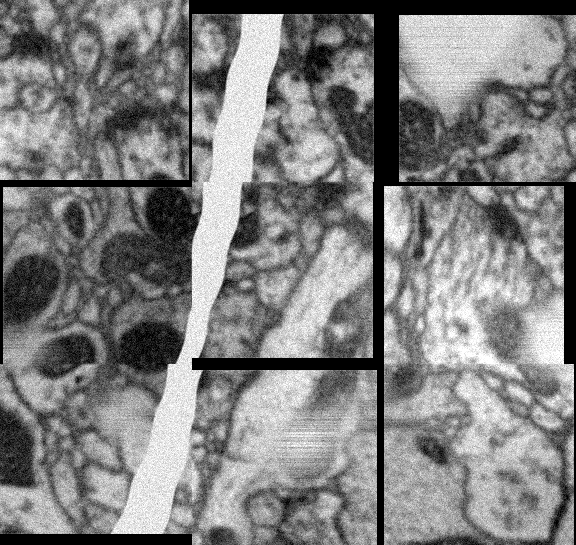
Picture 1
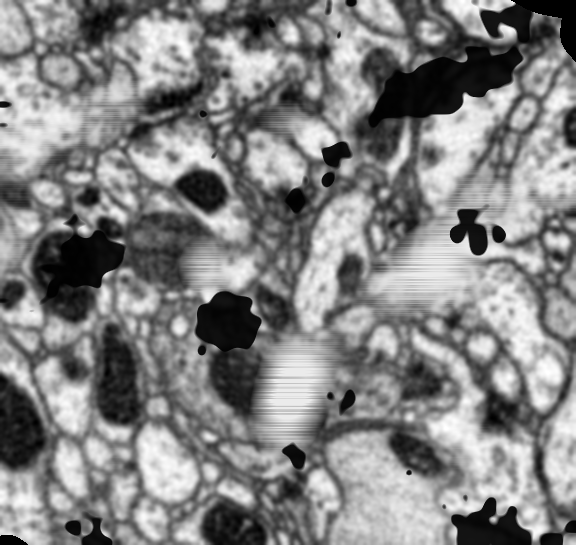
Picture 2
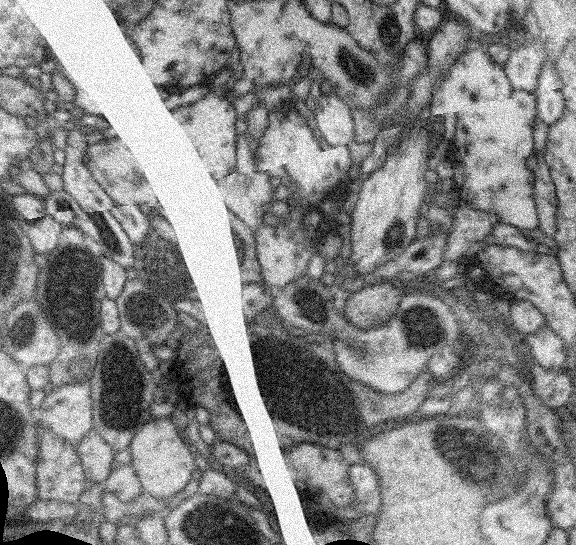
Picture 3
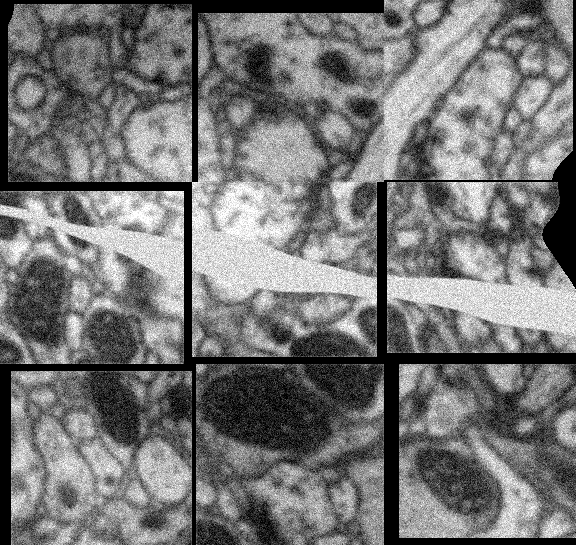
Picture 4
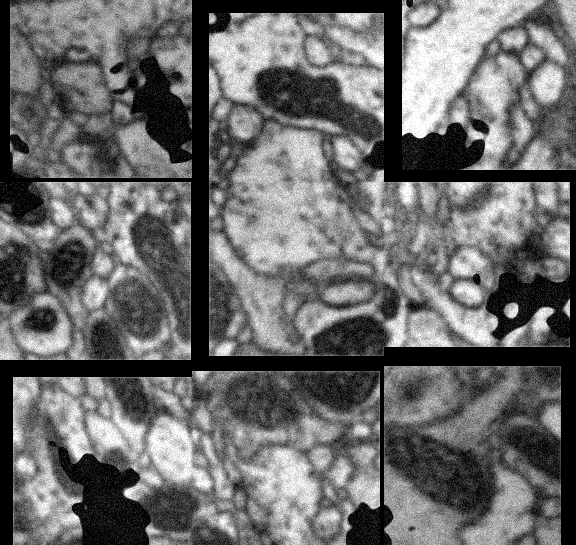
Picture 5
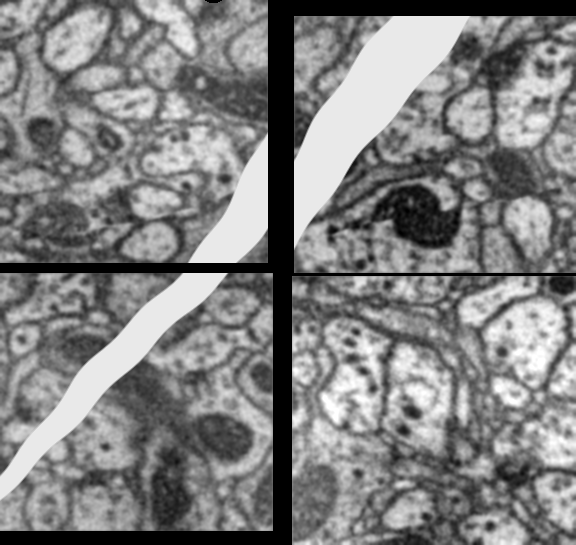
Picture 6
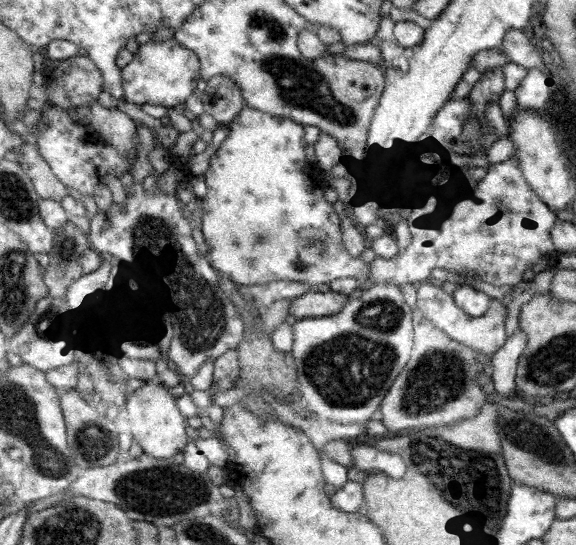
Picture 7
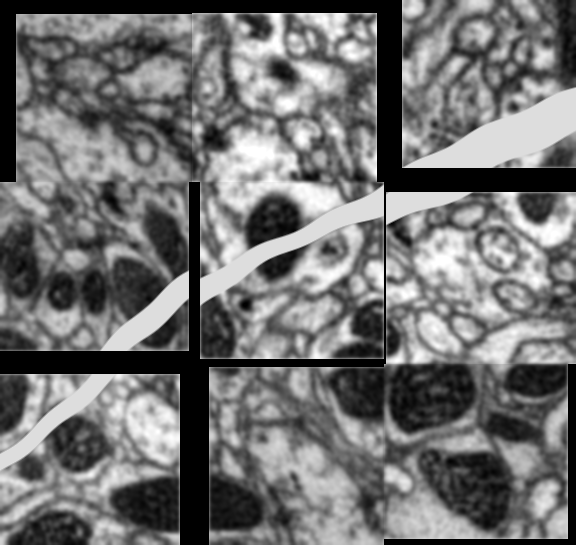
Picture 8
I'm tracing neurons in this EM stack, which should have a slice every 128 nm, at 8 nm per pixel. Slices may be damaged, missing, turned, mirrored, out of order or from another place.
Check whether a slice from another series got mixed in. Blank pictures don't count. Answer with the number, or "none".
6

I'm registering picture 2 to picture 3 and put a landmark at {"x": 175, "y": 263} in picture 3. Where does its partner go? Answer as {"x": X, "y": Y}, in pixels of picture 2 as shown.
{"x": 177, "y": 244}

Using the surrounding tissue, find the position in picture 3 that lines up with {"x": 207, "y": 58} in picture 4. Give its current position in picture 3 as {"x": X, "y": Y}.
{"x": 229, "y": 49}

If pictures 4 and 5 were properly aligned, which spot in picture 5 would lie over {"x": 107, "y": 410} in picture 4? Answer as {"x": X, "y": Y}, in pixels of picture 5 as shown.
{"x": 121, "y": 394}

